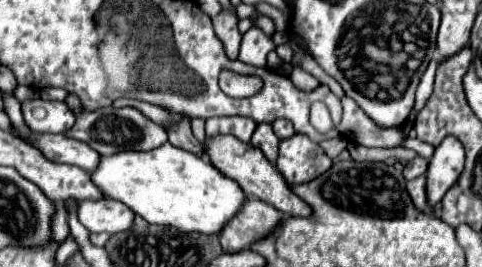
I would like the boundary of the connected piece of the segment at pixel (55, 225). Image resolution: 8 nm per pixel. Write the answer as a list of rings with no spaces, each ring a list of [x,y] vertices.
[[[56,202],[56,212],[50,220],[50,228],[52,228],[52,238],[58,240],[60,244],[64,242],[64,238],[68,236],[70,228],[68,228],[68,222],[66,222],[66,208],[64,208],[64,202]]]

